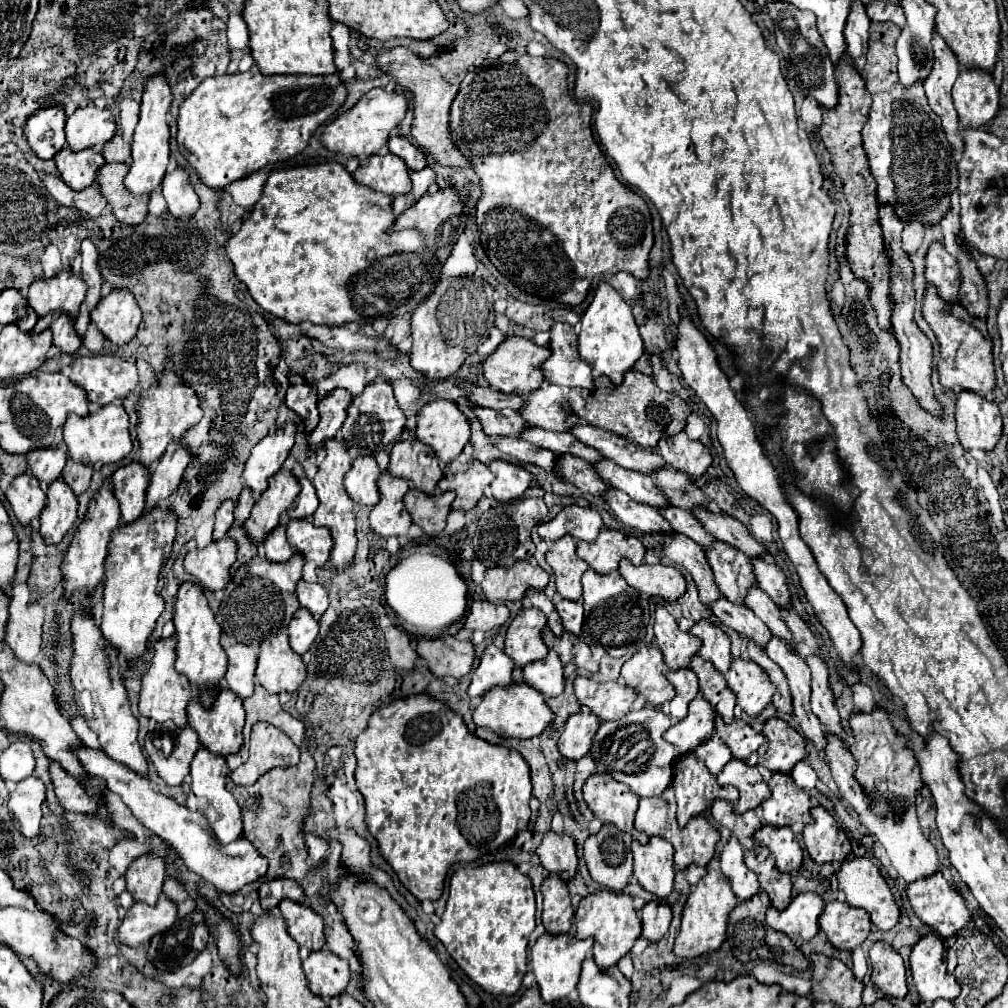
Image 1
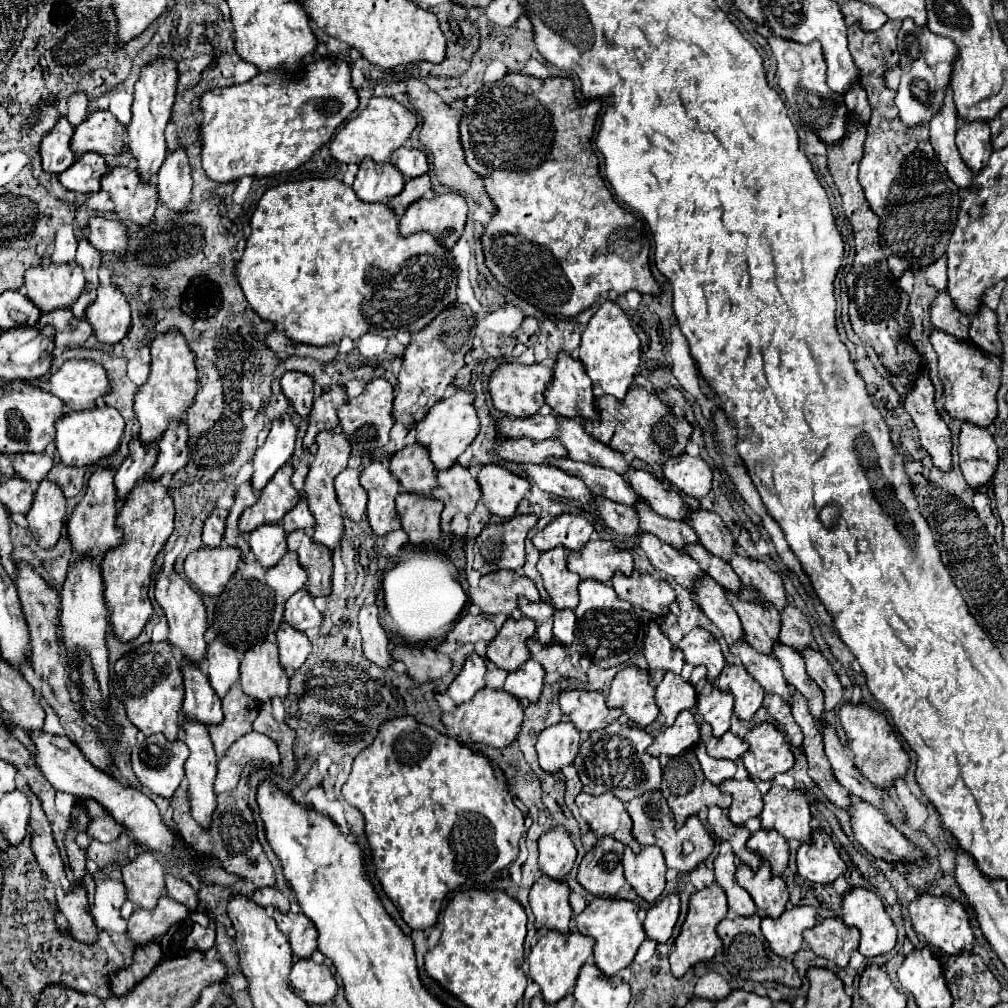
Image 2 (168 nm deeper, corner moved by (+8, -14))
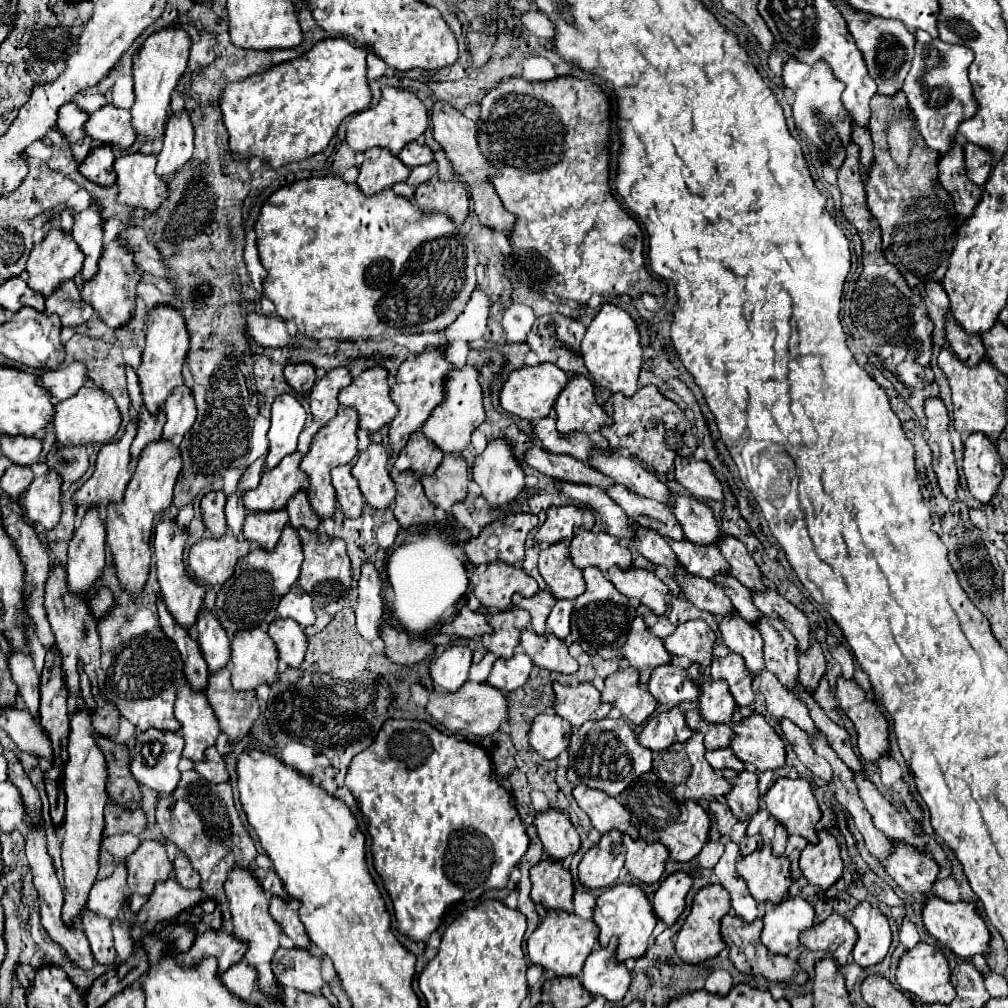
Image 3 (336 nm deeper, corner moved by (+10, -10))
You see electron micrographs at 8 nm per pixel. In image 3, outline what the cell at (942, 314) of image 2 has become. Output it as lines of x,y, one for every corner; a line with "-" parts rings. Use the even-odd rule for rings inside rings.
946,320
946,332
948,332
948,342
954,354
966,364
966,366
976,366
986,358
986,348
980,340
978,334
966,334
956,320

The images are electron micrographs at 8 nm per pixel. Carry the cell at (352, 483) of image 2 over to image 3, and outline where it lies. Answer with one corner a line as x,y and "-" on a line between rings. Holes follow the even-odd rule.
338,466
332,470
332,486
336,490
336,498
338,504
342,508
342,512
348,518
358,518
362,514
362,506
364,506
364,496
354,480
354,476
350,474
352,466

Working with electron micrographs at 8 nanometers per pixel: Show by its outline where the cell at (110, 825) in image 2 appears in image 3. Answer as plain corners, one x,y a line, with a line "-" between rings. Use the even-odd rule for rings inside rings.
116,804
106,808
106,828
104,834
112,836
112,834
124,834
124,832
132,832
132,834
142,834
148,826
148,818
146,812
142,808
138,810
126,810
126,808
118,808

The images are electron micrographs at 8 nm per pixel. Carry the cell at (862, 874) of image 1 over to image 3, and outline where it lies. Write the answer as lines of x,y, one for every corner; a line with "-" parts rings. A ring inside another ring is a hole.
862,902
850,914
850,922
858,932
858,942
852,952
854,962
862,968
882,962
892,942
888,918
878,908
872,908
868,902

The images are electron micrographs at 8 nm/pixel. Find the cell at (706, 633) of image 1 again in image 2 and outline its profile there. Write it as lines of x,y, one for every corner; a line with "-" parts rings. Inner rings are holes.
694,628
692,632
688,632
682,638
682,642
678,642
674,648
684,652
684,660
688,664
692,664
692,666
704,664
708,668
710,682
714,682
720,676
720,672
726,664
716,638
708,630
702,630
702,628

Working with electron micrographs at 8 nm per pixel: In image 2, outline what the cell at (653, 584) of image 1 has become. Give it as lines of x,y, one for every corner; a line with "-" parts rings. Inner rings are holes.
616,572
612,586
620,600
626,600
658,616
666,616
668,606
676,600
676,592
670,588
670,584
650,574
624,576
622,572

